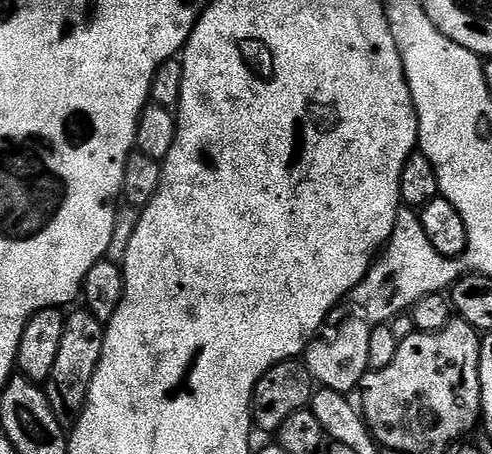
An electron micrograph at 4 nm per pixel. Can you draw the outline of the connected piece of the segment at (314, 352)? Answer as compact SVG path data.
M349 313L331 314L326 323L318 330L314 340L306 346L304 366L313 382L319 388L328 391L350 393L357 388L370 370L368 361L368 341L372 330L371 324L360 321Z

